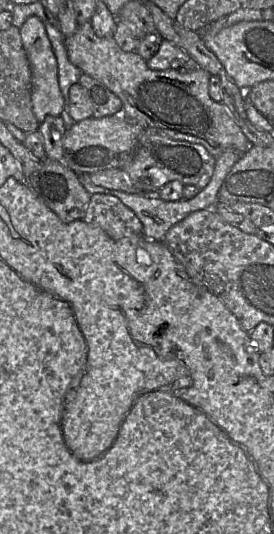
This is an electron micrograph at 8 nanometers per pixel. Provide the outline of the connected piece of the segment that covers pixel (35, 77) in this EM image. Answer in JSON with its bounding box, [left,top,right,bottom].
[19,16,64,124]

